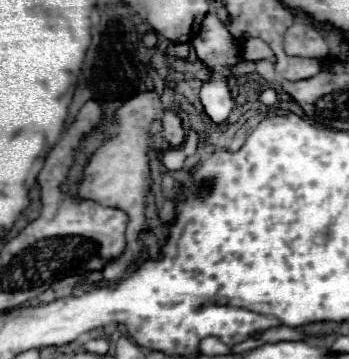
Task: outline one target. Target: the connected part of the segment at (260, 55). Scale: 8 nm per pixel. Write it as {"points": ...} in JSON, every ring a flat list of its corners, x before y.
{"points":[[248,39,242,43,242,55,244,59,256,61,256,59,268,59,274,63,274,55,270,51,270,47,262,41,262,39]]}

